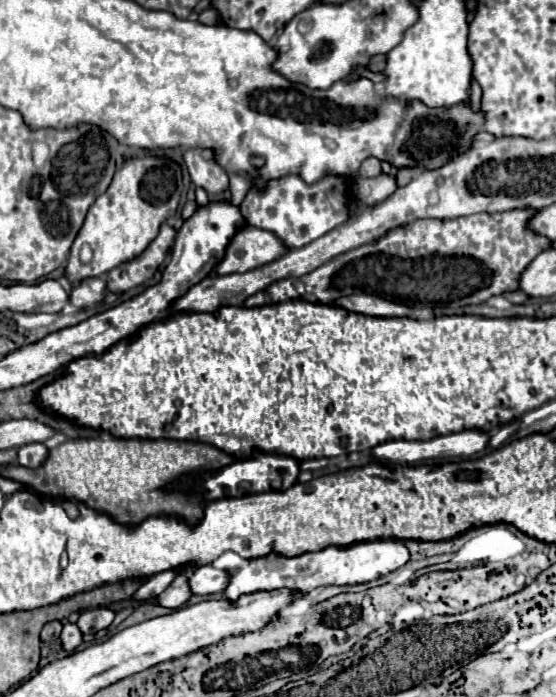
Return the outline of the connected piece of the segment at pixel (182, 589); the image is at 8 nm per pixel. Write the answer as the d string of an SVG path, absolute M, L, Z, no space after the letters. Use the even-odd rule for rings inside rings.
M177 574L175 580L157 596L157 604L163 606L163 608L169 608L169 610L177 610L181 608L189 598L193 596L191 588L189 588L189 580L187 580L187 574Z

